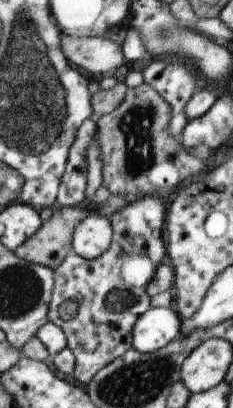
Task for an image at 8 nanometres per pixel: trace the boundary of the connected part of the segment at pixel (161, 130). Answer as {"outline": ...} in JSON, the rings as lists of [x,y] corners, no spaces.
{"outline":[[[141,84],[137,88],[127,88],[123,102],[109,114],[95,118],[97,134],[95,142],[101,148],[101,186],[105,186],[111,196],[125,196],[127,204],[141,200],[143,196],[157,196],[161,200],[171,200],[173,194],[187,182],[205,176],[209,172],[209,164],[203,164],[203,160],[191,156],[179,138],[169,134],[169,120],[171,120],[171,106],[153,90],[149,84]]]}

